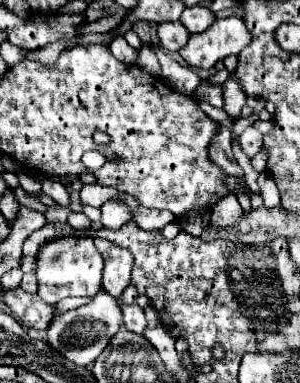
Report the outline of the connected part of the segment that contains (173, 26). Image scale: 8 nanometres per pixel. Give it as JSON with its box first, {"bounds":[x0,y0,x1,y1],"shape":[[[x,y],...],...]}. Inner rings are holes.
{"bounds":[157,21,189,51],"shape":[[[165,21],[157,25],[157,37],[163,51],[179,51],[189,39],[189,31],[181,25],[181,21]]]}

